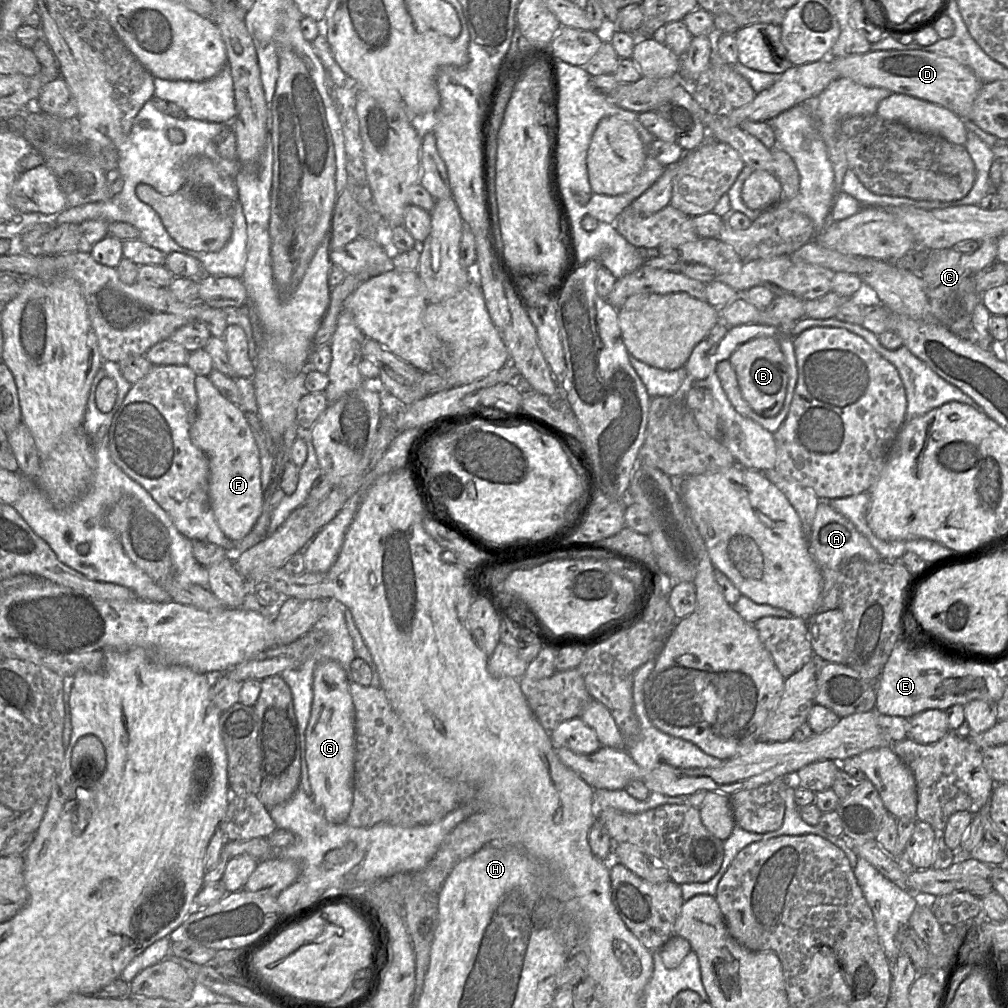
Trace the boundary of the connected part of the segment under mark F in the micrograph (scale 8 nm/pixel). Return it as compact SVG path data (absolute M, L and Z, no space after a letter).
M196 376L197 410L190 428L192 443L202 450L209 462L208 495L215 520L231 542L243 539L253 528L262 508L262 484L259 451L243 410L223 397L207 376Z

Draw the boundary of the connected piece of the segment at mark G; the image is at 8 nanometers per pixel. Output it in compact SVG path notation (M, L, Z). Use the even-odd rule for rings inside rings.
M325 660L316 666L304 757L308 767L311 797L327 821L333 824L346 821L353 803L356 733L355 709L349 686L349 675L338 662Z

